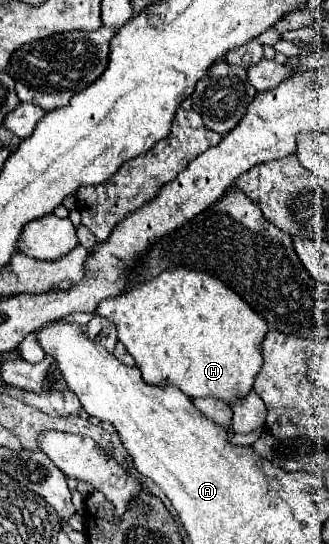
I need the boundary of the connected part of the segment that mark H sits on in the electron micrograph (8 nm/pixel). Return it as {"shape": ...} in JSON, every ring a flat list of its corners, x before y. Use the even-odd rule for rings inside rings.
{"shape":[[176,267,162,275,132,287,118,297,104,299,94,313,74,313,60,320,85,326,94,315,106,317,116,325,118,341,136,359,142,377,150,385,176,385,188,397,216,397,232,403,234,397,244,397,262,367,262,341,268,331,266,321,236,295,226,283,208,273]]}

